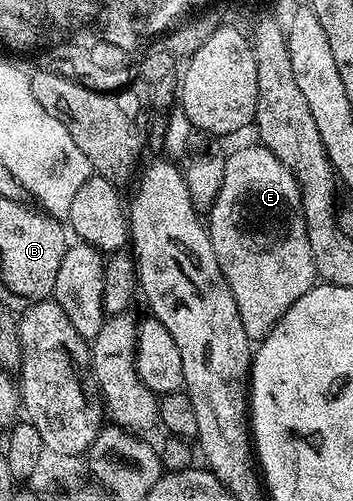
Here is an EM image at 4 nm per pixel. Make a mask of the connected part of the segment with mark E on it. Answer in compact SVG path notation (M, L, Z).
M261 144L234 151L229 158L223 159L223 164L221 188L206 214L208 235L214 256L218 256L218 264L226 276L226 284L230 284L230 292L234 292L234 304L238 304L242 328L246 328L248 338L259 340L269 334L294 300L306 296L306 292L318 282L310 240L307 239L300 186L286 164Z

